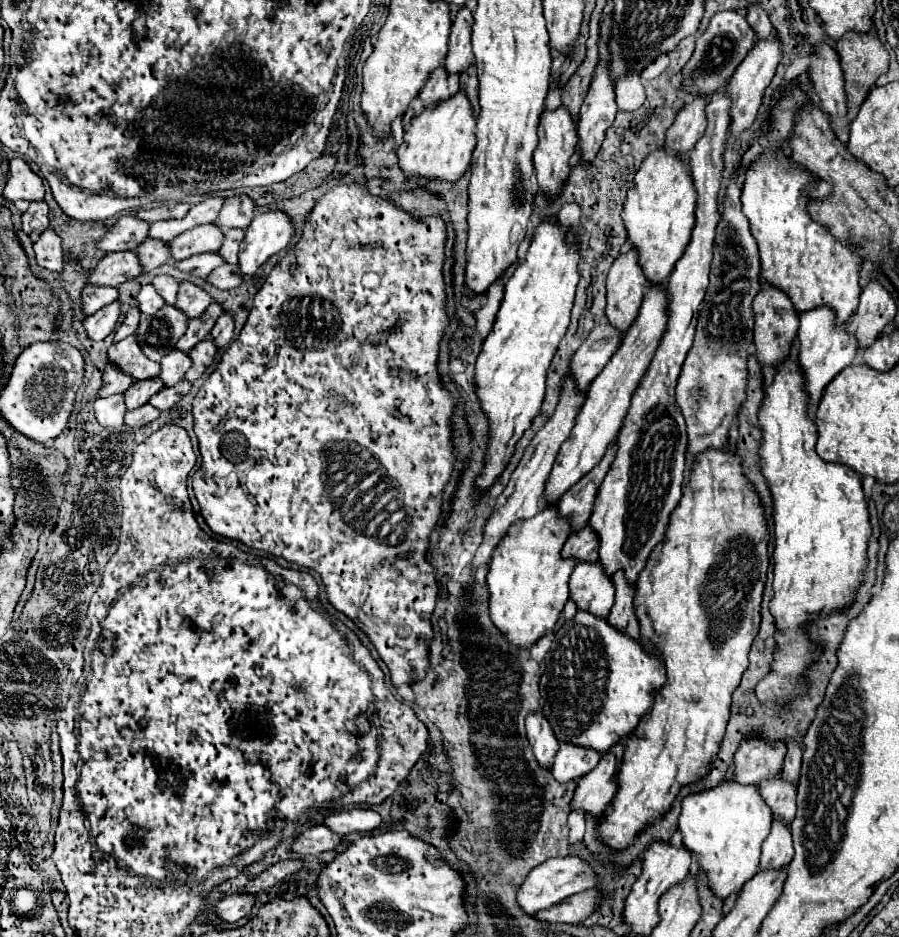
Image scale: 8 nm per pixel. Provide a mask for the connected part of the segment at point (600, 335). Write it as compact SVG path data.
M608 321L600 323L582 343L582 349L574 353L574 359L570 363L570 373L574 375L578 387L586 389L590 381L606 367L606 361L618 351L618 345L622 345L624 333L614 329L614 325L608 325Z

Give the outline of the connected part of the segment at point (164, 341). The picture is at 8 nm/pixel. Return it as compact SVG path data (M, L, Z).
M164 305L154 317L142 317L138 327L138 341L142 351L156 363L174 349L178 339L186 333L188 317L176 305Z

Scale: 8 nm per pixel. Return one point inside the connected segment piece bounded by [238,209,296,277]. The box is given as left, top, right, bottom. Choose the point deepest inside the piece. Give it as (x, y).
(270, 232)

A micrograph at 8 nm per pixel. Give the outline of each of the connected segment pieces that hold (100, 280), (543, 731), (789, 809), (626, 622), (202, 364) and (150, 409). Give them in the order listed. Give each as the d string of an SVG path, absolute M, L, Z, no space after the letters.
M122 251L122 253L108 253L92 271L88 283L92 285L122 285L124 281L136 279L142 275L142 263L138 261L138 253Z
M542 711L530 713L526 717L526 735L534 749L536 761L542 767L550 769L554 763L554 755L558 751L558 739L554 737L554 731L550 729L550 723L544 719Z
M778 773L778 777L774 777L774 781L762 781L760 793L762 793L764 801L768 803L768 807L772 809L774 817L782 817L788 823L794 819L796 793L798 793L796 783L782 779L782 775Z
M614 573L612 575L614 587L616 587L616 601L610 609L610 617L608 621L626 631L630 637L640 637L640 625L634 613L634 597L636 597L636 587L634 585L626 585L626 575L624 573Z
M208 335L204 341L200 341L192 351L190 351L190 355L192 355L192 359L194 359L194 365L190 367L190 371L186 373L186 381L196 381L196 379L200 379L202 377L202 373L214 363L214 359L216 359L216 353L218 353L218 347L214 345L214 339Z
M148 403L148 405L142 405L134 411L128 411L124 417L124 423L130 427L142 427L142 425L146 425L158 417L160 417L160 409L154 409L154 405Z

